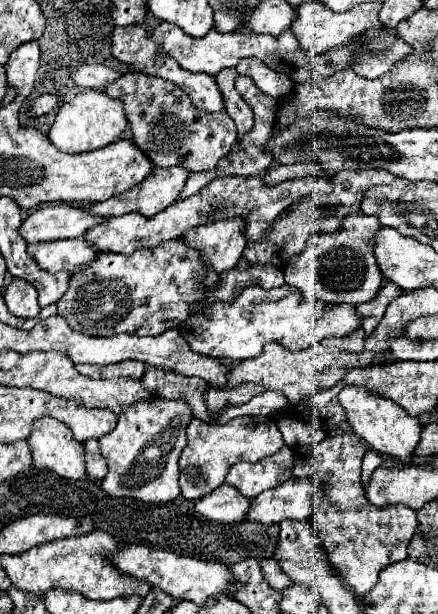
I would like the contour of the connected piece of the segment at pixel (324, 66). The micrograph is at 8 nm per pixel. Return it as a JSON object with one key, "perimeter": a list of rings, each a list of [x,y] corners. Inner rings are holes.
{"perimeter":[[[161,23],[159,27],[155,27],[153,31],[153,39],[155,41],[163,41],[163,53],[169,53],[183,69],[187,71],[203,71],[209,75],[217,75],[217,71],[225,69],[225,67],[237,67],[237,63],[243,57],[257,57],[261,59],[267,67],[271,67],[273,71],[285,73],[295,85],[297,83],[307,83],[307,79],[313,79],[313,75],[319,77],[327,77],[333,75],[335,71],[341,69],[353,69],[357,75],[367,77],[367,79],[377,79],[381,75],[385,75],[387,71],[391,71],[391,67],[399,61],[403,61],[407,55],[411,55],[413,47],[407,45],[403,39],[399,39],[395,29],[389,27],[379,27],[379,29],[367,29],[365,33],[361,33],[359,37],[355,37],[351,43],[343,45],[343,47],[335,47],[323,55],[315,55],[311,51],[303,51],[293,35],[291,29],[283,31],[283,35],[273,37],[273,35],[257,35],[257,33],[219,33],[215,29],[211,29],[205,37],[195,39],[187,33],[183,33],[181,27],[173,25],[173,23]]]}

